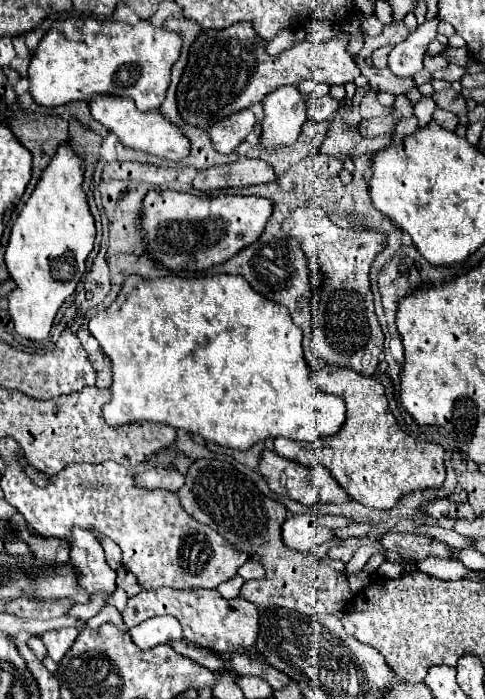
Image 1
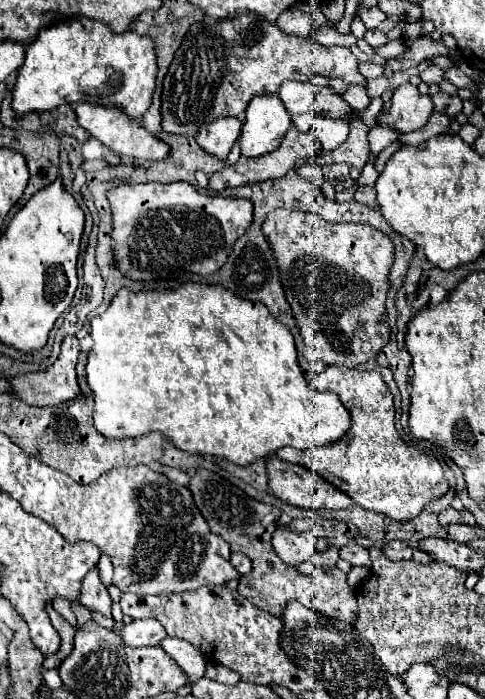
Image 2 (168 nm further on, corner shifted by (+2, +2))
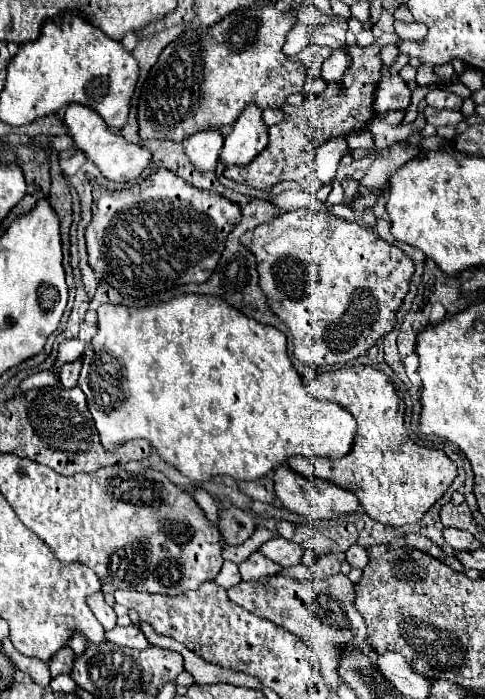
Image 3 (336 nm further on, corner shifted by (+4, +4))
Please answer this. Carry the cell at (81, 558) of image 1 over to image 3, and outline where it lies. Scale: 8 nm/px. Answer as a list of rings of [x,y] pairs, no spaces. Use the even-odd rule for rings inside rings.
[[[101,592],[91,594],[91,596],[87,598],[87,604],[89,604],[91,612],[95,614],[95,618],[103,624],[103,628],[105,628],[105,630],[115,628],[115,620],[117,620],[117,616],[115,616],[113,608],[105,604],[105,600],[103,600],[103,594],[101,594]]]

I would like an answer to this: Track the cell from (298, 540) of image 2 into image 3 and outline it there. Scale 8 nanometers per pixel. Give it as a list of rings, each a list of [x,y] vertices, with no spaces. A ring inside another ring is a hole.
[[[277,536],[269,542],[265,542],[261,548],[259,548],[267,558],[271,558],[273,562],[281,564],[281,566],[295,566],[301,562],[303,554],[305,554],[305,548],[301,544],[295,544],[291,540],[285,540],[283,536]]]

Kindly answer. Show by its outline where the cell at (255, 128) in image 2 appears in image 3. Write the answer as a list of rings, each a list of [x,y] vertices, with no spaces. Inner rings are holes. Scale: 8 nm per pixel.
[[[255,104],[247,106],[233,124],[233,130],[225,136],[221,162],[227,166],[249,164],[269,144],[267,128],[269,126],[263,122],[263,110]]]

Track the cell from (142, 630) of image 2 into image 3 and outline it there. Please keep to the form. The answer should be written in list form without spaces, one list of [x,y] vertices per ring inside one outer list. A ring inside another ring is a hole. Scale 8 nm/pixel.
[[[115,626],[113,630],[105,632],[105,638],[117,646],[127,646],[127,648],[137,648],[143,650],[149,646],[149,640],[137,626]]]

